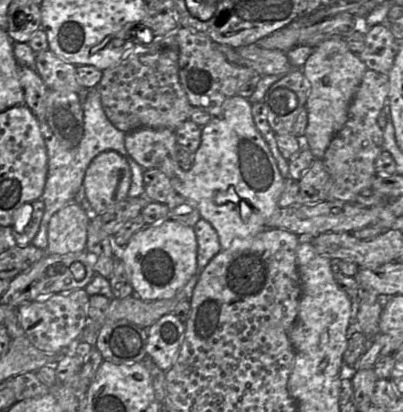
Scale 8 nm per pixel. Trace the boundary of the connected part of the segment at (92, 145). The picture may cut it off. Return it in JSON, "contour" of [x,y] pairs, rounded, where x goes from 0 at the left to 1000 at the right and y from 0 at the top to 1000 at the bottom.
{"contour":[[[238,211],[226,214],[213,223],[213,231],[203,243],[203,257],[208,328],[196,352],[186,359],[166,362],[156,357],[119,306],[117,296],[99,296],[99,316],[109,335],[119,379],[117,434],[102,478],[112,507],[97,558],[79,585],[79,592],[99,604],[117,607],[119,549],[129,524],[176,490],[199,490],[208,495],[208,483],[203,478],[208,427],[228,388],[251,369],[270,364],[288,367],[313,386],[325,410],[328,432],[318,481],[357,476],[357,410],[318,374],[308,350],[313,323],[293,316],[266,286],[251,250],[248,226]]]}

